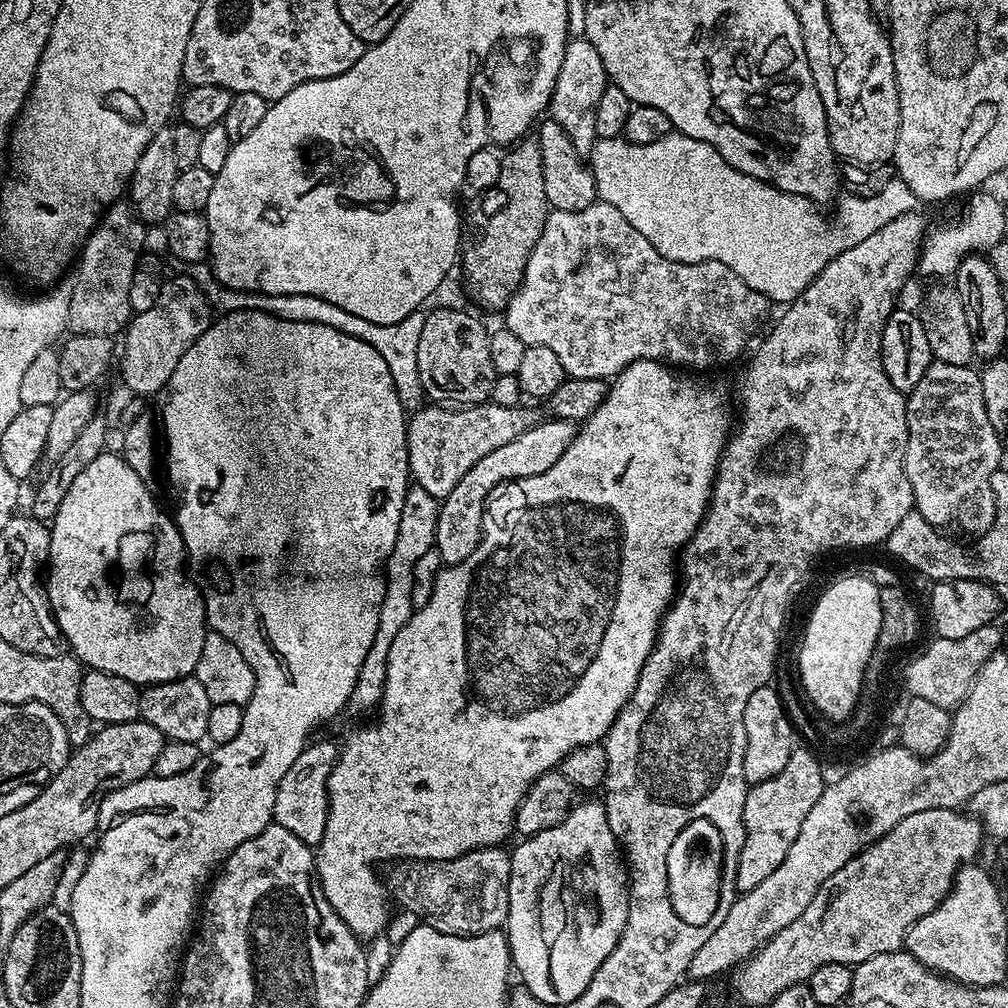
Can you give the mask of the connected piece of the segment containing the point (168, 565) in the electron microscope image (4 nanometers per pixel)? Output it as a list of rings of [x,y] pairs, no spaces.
[[[111,450],[101,452],[98,458],[94,458],[94,462],[90,462],[90,466],[86,466],[86,470],[82,470],[82,474],[78,474],[78,478],[74,478],[70,490],[66,490],[66,498],[62,498],[62,506],[58,506],[58,514],[50,522],[52,537],[46,557],[48,605],[52,607],[52,617],[56,620],[56,625],[59,626],[71,655],[75,656],[81,665],[89,669],[97,668],[106,674],[118,674],[118,678],[126,678],[131,684],[137,686],[182,680],[195,673],[198,662],[202,658],[202,642],[206,635],[204,598],[200,595],[195,579],[186,571],[184,543],[173,517],[169,513],[167,516],[166,513],[160,512],[155,498],[152,497],[153,493],[144,485],[142,478],[138,478],[138,474],[134,474],[134,470],[126,466],[123,456],[115,451],[112,452]]]

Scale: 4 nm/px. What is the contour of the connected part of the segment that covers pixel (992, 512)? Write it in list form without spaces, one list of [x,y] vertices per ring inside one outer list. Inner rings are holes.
[[[934,362],[928,367],[926,374],[922,374],[922,382],[918,382],[918,386],[914,386],[914,390],[907,393],[906,422],[908,423],[908,441],[906,442],[904,473],[906,478],[910,478],[915,511],[920,512],[926,518],[926,522],[930,522],[935,528],[941,530],[957,528],[960,532],[976,532],[975,534],[980,534],[987,529],[993,518],[996,517],[996,500],[992,497],[992,476],[995,472],[1001,471],[1002,464],[1000,464],[1000,459],[1003,458],[1004,452],[1000,449],[1001,433],[994,430],[994,426],[990,422],[990,414],[986,414],[986,402],[982,398],[980,372],[974,369],[975,367],[967,364],[950,366],[949,364]]]

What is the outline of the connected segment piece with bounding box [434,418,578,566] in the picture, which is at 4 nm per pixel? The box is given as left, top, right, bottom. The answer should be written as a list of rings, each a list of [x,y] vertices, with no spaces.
[[[548,420],[537,428],[536,425],[528,427],[522,434],[518,434],[518,438],[514,438],[514,442],[498,446],[498,450],[486,454],[486,458],[482,458],[482,462],[471,468],[466,478],[462,478],[462,482],[444,497],[440,505],[434,549],[445,565],[460,564],[470,558],[470,554],[474,554],[484,529],[484,513],[490,497],[497,489],[511,481],[542,474],[550,470],[550,466],[554,466],[558,458],[562,458],[562,454],[576,436],[577,425],[568,420]]]

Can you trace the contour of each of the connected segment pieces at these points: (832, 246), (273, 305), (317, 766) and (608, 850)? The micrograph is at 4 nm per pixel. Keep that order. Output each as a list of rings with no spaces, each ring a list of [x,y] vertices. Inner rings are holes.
[[[675,130],[646,145],[632,144],[625,138],[597,139],[590,153],[590,167],[596,179],[597,197],[614,206],[614,210],[618,210],[618,214],[638,230],[638,234],[650,241],[658,254],[683,264],[707,260],[722,262],[722,266],[730,266],[746,286],[758,290],[773,305],[779,306],[797,300],[806,286],[810,286],[810,282],[814,282],[817,274],[838,254],[850,250],[850,246],[858,246],[858,242],[870,238],[870,234],[878,234],[878,230],[888,222],[894,222],[894,218],[918,208],[916,195],[910,186],[906,186],[902,179],[893,178],[886,182],[886,186],[868,195],[841,195],[836,213],[827,220],[813,201],[778,190],[758,178],[750,178],[750,174],[742,174],[742,170],[730,166],[714,146]]]
[[[209,278],[203,281],[204,296],[209,305],[217,313],[230,312],[268,312],[290,322],[314,322],[322,326],[334,326],[334,330],[342,330],[378,350],[382,358],[386,358],[386,366],[390,366],[390,374],[396,383],[396,393],[404,403],[405,409],[416,410],[425,403],[424,387],[420,384],[418,372],[418,342],[422,339],[425,313],[423,311],[402,318],[397,324],[379,324],[366,322],[366,318],[358,318],[358,314],[350,314],[342,310],[342,306],[334,306],[334,302],[326,302],[326,298],[318,298],[310,294],[286,294],[285,296],[262,296],[258,292],[242,292],[234,288],[223,287],[219,280]]]
[[[324,740],[321,744],[309,743],[304,753],[290,766],[286,778],[282,778],[280,789],[276,792],[273,821],[278,826],[290,830],[294,838],[302,838],[310,846],[319,846],[326,830],[328,817],[328,783],[331,780],[332,768],[338,755],[337,745]]]
[[[596,802],[596,804],[577,803],[572,811],[569,812],[567,819],[558,826],[542,830],[538,835],[521,839],[519,842],[521,844],[516,849],[511,849],[510,852],[512,874],[508,892],[506,935],[508,938],[508,948],[512,952],[512,966],[517,973],[520,971],[519,983],[523,987],[528,988],[534,998],[540,999],[547,1006],[553,1006],[553,1004],[567,1006],[570,1002],[574,1002],[574,998],[578,998],[578,994],[582,994],[582,990],[586,990],[586,986],[590,986],[590,982],[594,978],[594,974],[598,968],[606,962],[609,954],[616,949],[616,943],[626,926],[626,918],[628,917],[628,909],[630,907],[630,896],[628,900],[630,876],[626,871],[626,860],[622,855],[622,849],[616,836],[608,825],[604,805],[600,802]]]

